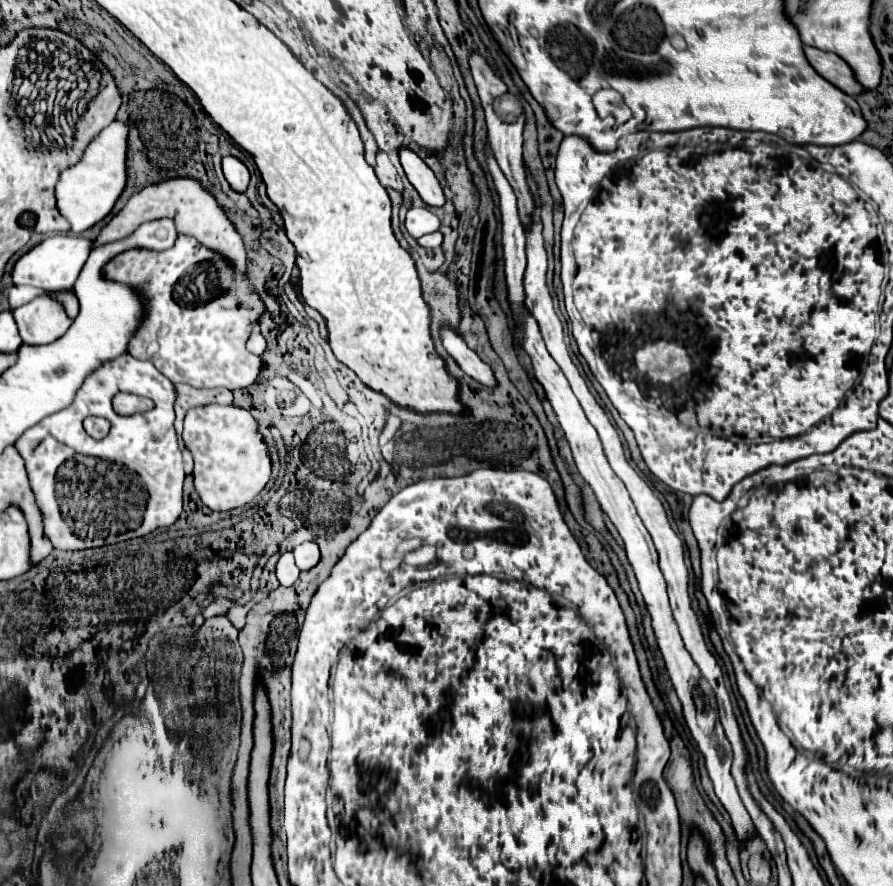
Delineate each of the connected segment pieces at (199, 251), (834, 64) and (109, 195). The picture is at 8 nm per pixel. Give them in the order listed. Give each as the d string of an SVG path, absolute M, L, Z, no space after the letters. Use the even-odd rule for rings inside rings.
M181 234L181 236L177 236L175 246L169 248L169 250L165 250L165 252L153 252L153 254L151 254L151 250L135 248L135 250L129 250L129 252L125 252L125 254L115 256L115 258L103 268L103 274L105 274L107 278L111 278L111 280L117 280L117 282L125 282L125 284L135 286L135 288L141 292L141 298L143 298L143 302L145 302L145 318L143 318L137 334L133 336L133 340L131 340L131 344L129 344L129 354L131 354L131 356L135 356L135 358L139 358L139 360L149 360L149 362L153 362L153 366L159 368L161 374L165 374L173 384L185 382L185 384L191 384L191 386L197 386L197 388L199 388L199 386L207 386L207 388L225 386L225 388L229 388L229 390L237 390L237 388L251 386L251 384L257 380L257 374L259 374L259 370L261 370L261 360L259 360L259 356L253 356L253 354L245 348L245 342L247 342L247 338L249 338L249 334L251 334L251 324L253 324L253 322L259 322L259 316L263 314L265 306L263 306L261 298L257 296L257 292L249 286L247 276L237 276L237 274L233 272L233 268L231 268L217 252L207 250L205 246L201 246L201 244L199 244L195 238L191 238L191 236L183 236L183 234Z
M805 46L805 54L807 60L811 62L811 66L831 84L835 84L837 88L841 88L845 94L849 96L859 96L865 88L859 84L859 80L855 78L851 66L847 66L847 62L843 62L843 58L839 58L833 52L823 52L811 46Z
M111 122L101 134L91 142L83 154L83 158L67 168L55 188L59 212L69 220L71 232L85 232L93 224L101 222L121 196L125 188L125 160L127 160L127 124Z

